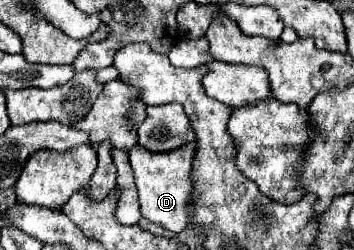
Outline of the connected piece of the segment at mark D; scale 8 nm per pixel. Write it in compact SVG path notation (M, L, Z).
M139 143L129 149L129 161L131 169L135 173L135 185L139 189L139 203L141 203L141 215L147 221L153 221L161 227L165 227L171 233L179 233L187 227L189 213L187 213L187 201L191 193L191 159L195 153L195 143L183 145L179 149L167 151L167 153L153 153Z

